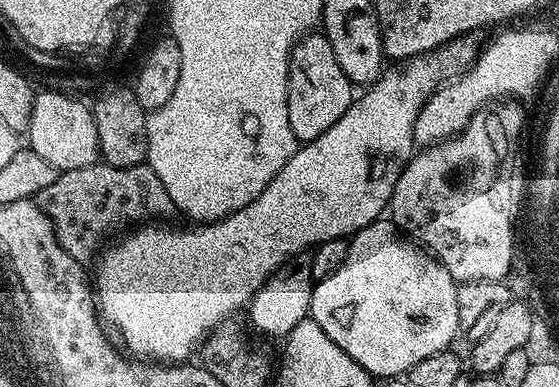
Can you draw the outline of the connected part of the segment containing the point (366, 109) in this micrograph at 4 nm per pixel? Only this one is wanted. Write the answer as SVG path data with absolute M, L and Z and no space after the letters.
M459 34L458 37L454 40L450 40L447 44L440 45L438 48L435 48L433 52L427 52L425 56L412 56L409 60L404 60L395 63L393 66L390 66L394 68L387 67L385 71L383 71L382 75L379 76L373 84L369 85L369 87L367 87L365 91L363 91L366 93L364 93L363 96L361 93L361 95L355 98L348 106L348 110L344 110L344 115L341 116L340 119L338 119L337 122L334 123L332 126L328 126L328 130L324 130L324 134L320 134L320 138L316 138L315 140L307 140L301 146L295 147L292 158L288 158L288 162L284 162L284 166L278 171L278 173L276 174L276 178L272 178L272 182L268 182L268 186L265 188L265 190L262 191L261 194L259 194L259 196L254 198L252 202L248 202L248 206L244 206L240 210L236 210L232 214L228 214L227 216L225 216L225 218L223 218L223 220L212 220L209 222L199 223L197 226L190 226L194 228L169 228L169 226L166 225L166 222L146 222L143 223L141 226L135 227L133 230L127 231L125 235L123 235L127 236L124 237L123 240L119 242L119 244L111 243L109 247L107 247L105 251L103 251L101 255L97 257L96 265L98 264L98 269L95 270L94 276L92 272L92 288L93 291L96 293L96 307L100 313L101 319L105 321L105 323L107 320L107 322L110 323L111 326L114 327L120 335L122 335L122 340L124 343L126 343L127 350L130 352L135 352L135 354L138 355L135 357L145 358L147 361L150 362L161 362L164 364L176 364L179 362L189 361L191 357L193 357L190 355L192 355L193 352L195 355L195 353L199 351L200 345L203 343L203 341L205 341L207 337L209 337L211 333L213 333L215 329L217 329L214 327L216 327L217 324L221 322L221 320L228 319L229 316L233 314L233 312L238 312L241 310L241 308L243 311L243 309L245 309L247 305L249 305L250 299L252 299L252 297L256 295L256 293L260 290L260 286L264 286L264 282L266 281L266 279L269 278L272 273L274 273L274 271L276 271L276 269L280 267L281 264L285 264L291 258L297 257L294 256L297 254L297 252L304 251L303 253L305 253L307 250L313 249L315 246L323 244L324 242L328 242L329 240L341 240L343 238L349 238L353 236L355 232L360 231L364 226L368 226L374 220L379 219L379 217L381 217L383 213L387 211L390 199L392 198L392 194L394 193L394 187L396 186L396 182L400 178L400 174L402 173L402 171L406 169L406 163L410 160L411 156L413 156L416 151L414 127L416 126L417 116L420 114L421 108L425 105L426 102L428 102L430 96L433 95L435 91L441 89L443 86L449 85L451 82L457 81L459 77L463 76L463 74L466 73L470 66L474 64L480 50L480 43L478 44L477 38L478 36L474 34Z

